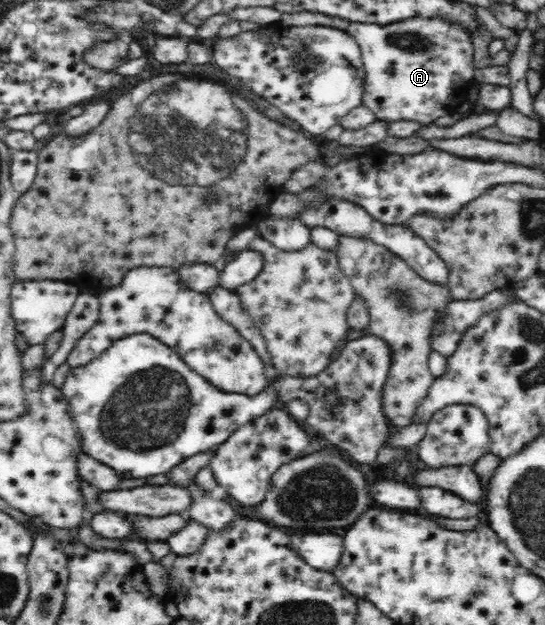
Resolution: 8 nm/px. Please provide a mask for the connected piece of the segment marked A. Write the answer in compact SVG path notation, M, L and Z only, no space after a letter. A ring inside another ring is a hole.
M412 18L398 22L398 25L368 25L352 23L348 29L358 43L364 71L364 94L362 104L368 106L378 120L389 122L410 120L428 126L439 117L454 111L454 95L468 90L474 81L472 35L438 18Z

